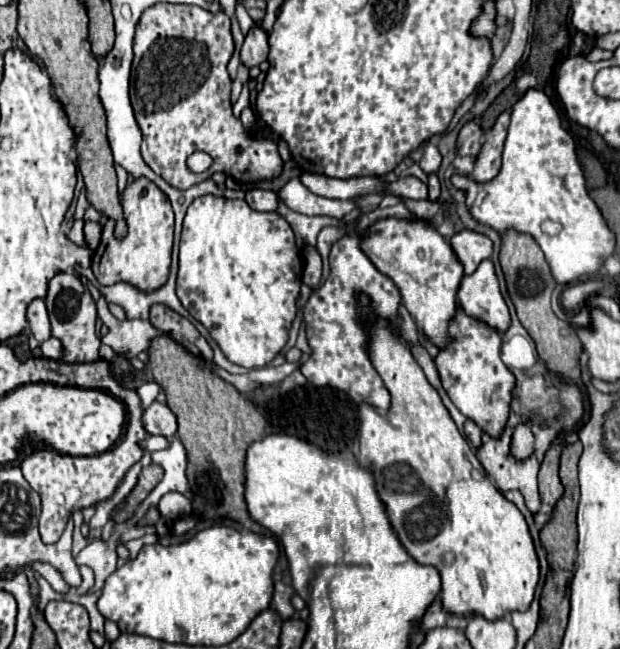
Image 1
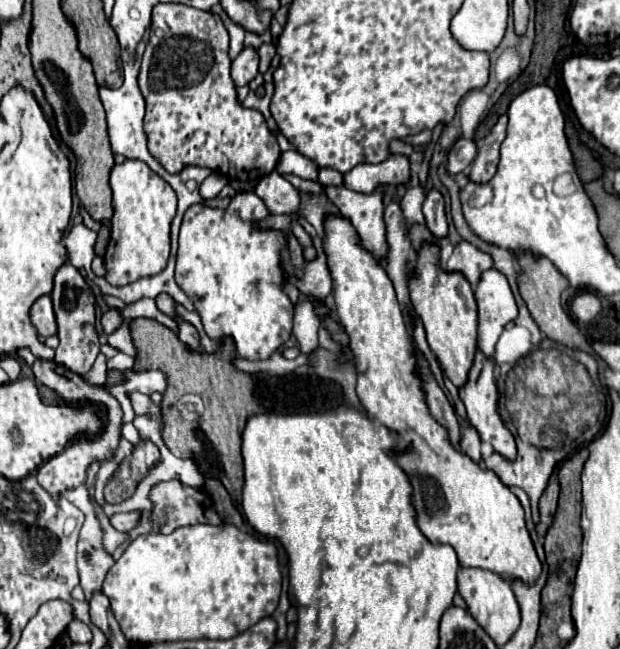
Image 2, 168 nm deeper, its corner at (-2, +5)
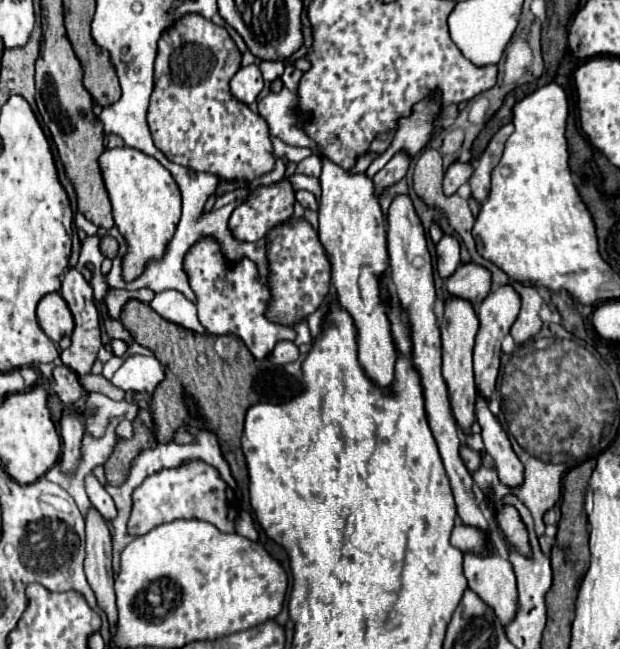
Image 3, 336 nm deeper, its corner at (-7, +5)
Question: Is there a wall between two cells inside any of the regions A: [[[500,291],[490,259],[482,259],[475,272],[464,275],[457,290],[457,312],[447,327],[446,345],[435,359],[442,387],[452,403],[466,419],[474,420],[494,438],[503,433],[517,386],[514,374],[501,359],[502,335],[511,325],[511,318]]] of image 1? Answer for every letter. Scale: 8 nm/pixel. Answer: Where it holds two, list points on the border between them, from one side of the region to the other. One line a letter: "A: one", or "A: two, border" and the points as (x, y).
A: two, border (458, 306), (470, 315), (495, 327), (502, 334)

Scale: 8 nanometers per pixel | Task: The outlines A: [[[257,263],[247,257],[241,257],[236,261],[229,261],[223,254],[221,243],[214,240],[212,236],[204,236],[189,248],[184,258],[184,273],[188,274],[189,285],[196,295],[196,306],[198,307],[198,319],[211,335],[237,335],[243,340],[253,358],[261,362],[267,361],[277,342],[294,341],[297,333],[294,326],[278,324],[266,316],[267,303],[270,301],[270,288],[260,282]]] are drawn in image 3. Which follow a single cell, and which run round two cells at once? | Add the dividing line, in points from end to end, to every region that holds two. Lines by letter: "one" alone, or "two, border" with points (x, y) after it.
A: one

